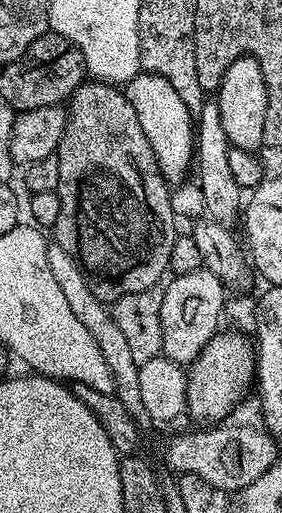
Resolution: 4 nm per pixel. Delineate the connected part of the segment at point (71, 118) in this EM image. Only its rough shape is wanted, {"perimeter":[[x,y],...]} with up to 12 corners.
{"perimeter":[[119,86],[69,97],[53,240],[113,303],[167,276],[171,186]]}

